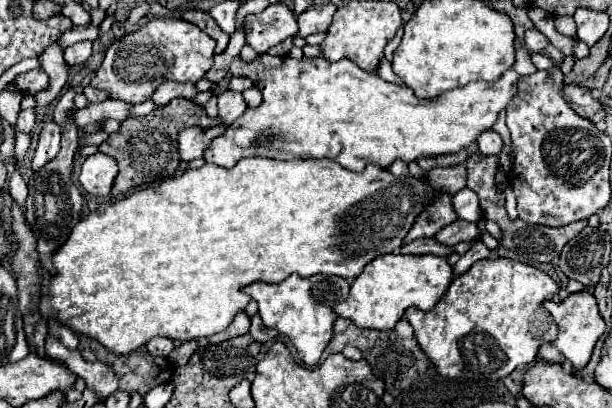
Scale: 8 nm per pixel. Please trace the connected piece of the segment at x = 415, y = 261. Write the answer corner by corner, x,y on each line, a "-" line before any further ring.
385,254
383,258
375,258
375,262
369,262
363,268
363,274
359,274
359,278
355,278
355,282
351,284
349,296
335,308
335,312
343,318
349,318
359,328
393,330
409,306
431,310
439,302
451,280
453,268
447,258
439,258
435,254

